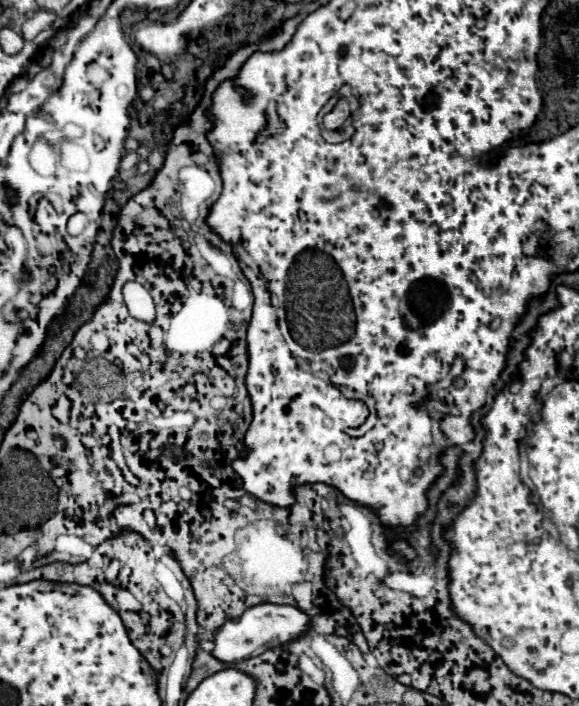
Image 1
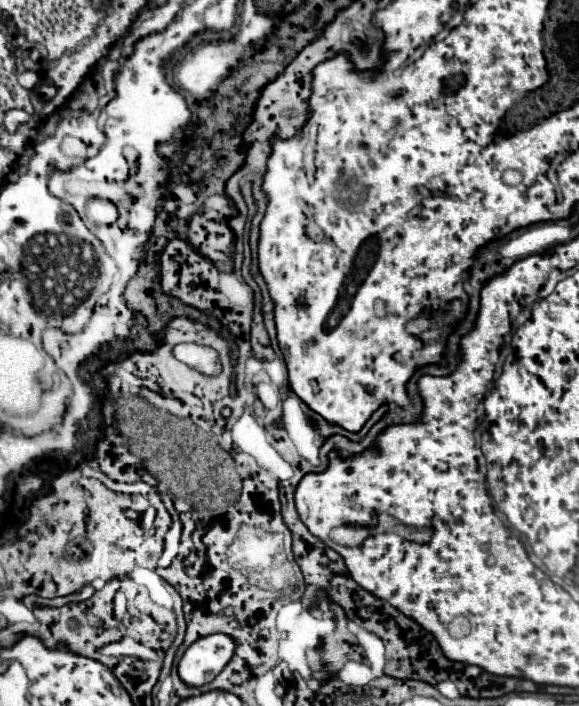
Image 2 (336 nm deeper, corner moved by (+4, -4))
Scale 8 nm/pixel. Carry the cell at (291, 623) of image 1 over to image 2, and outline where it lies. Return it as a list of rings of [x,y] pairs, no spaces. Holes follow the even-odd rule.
[[[226,633],[196,639],[178,663],[178,675],[186,685],[200,687],[210,683],[232,659],[236,641]]]

